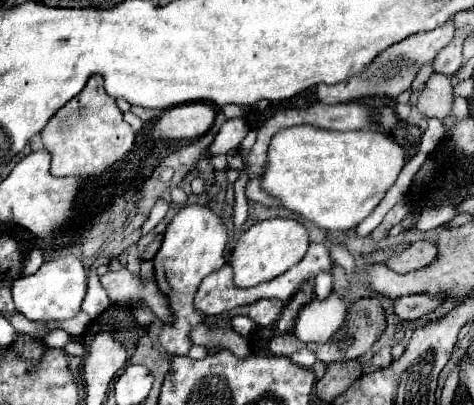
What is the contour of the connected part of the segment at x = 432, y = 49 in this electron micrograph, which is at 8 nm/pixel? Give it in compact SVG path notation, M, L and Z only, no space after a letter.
M445 22L443 26L429 30L429 32L419 32L413 34L409 38L405 38L399 44L393 44L391 48L387 48L385 52L381 52L381 56L377 56L377 60L373 60L373 64L369 64L369 68L365 68L365 72L361 76L351 76L349 80L341 82L341 84L319 84L317 86L317 98L323 104L341 104L341 102L349 102L355 98L365 98L365 96L391 96L397 98L403 90L407 90L417 74L417 70L431 62L441 48L445 48L449 44L449 38L455 36L455 24Z

